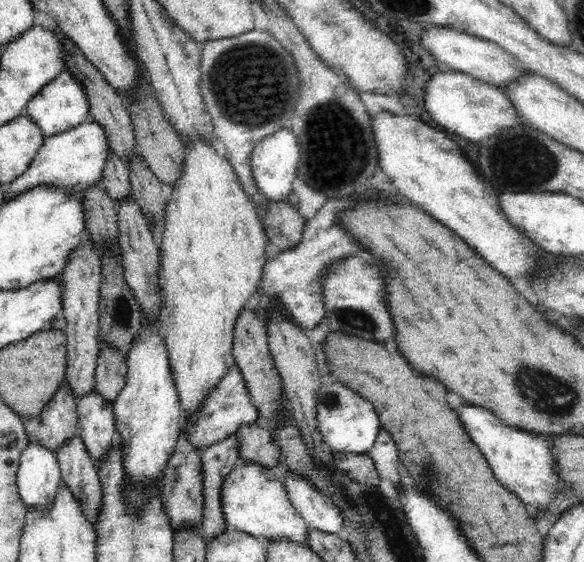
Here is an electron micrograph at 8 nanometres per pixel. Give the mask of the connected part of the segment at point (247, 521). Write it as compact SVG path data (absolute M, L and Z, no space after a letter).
M239 458L225 474L221 481L220 504L228 529L239 529L250 536L260 536L266 542L280 537L303 544L308 542L308 525L290 502L286 487L276 479L270 468L264 468L254 460Z

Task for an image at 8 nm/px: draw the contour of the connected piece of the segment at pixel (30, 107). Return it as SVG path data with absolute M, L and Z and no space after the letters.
M64 70L54 80L44 85L40 92L36 93L36 96L28 102L24 114L37 125L45 138L52 137L76 128L76 126L90 119L89 99L85 95L84 87L81 86L80 82L77 82L68 70Z

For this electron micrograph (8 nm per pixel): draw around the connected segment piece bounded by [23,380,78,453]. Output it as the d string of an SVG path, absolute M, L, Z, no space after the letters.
M64 380L44 410L36 418L23 422L29 440L40 441L56 453L76 434L77 401L71 387L68 380Z

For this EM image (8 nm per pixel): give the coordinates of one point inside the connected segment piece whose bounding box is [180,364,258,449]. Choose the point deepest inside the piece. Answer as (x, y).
(227, 407)

